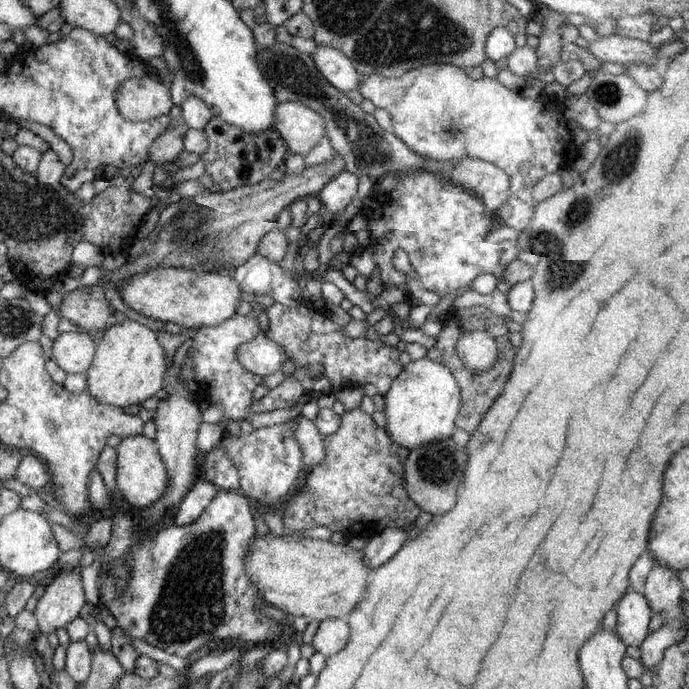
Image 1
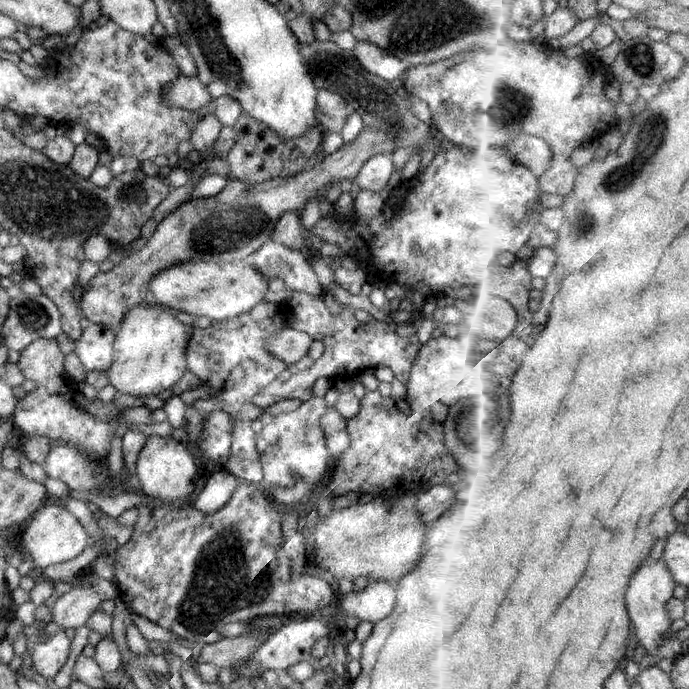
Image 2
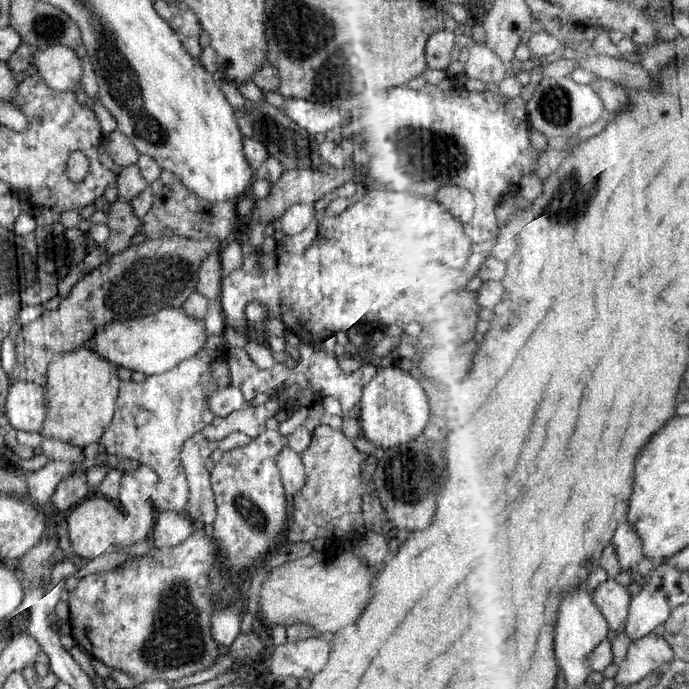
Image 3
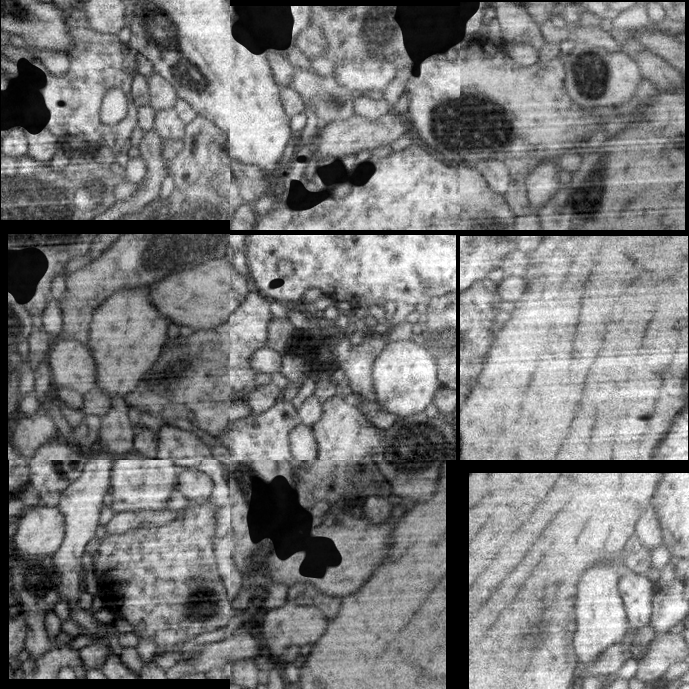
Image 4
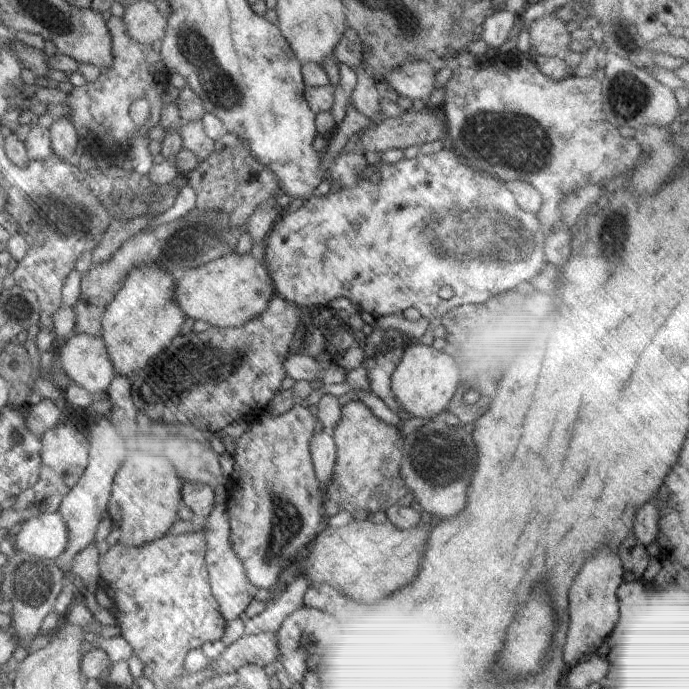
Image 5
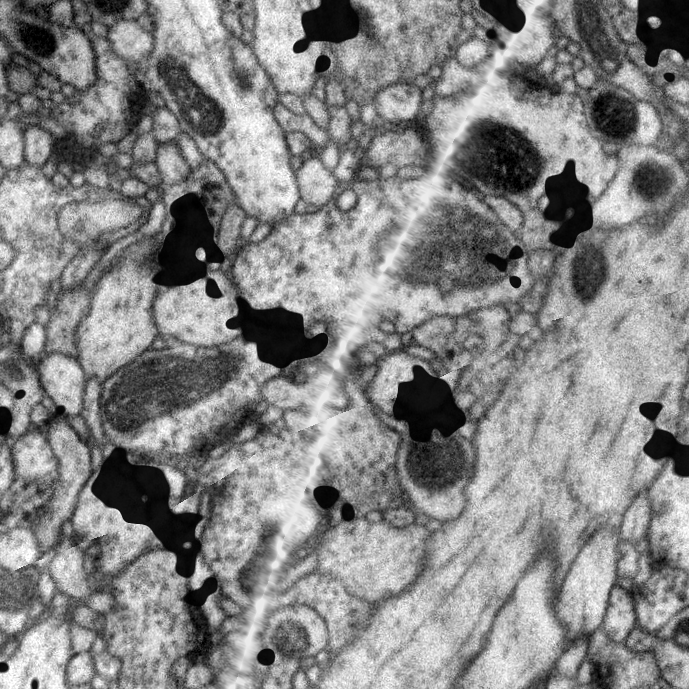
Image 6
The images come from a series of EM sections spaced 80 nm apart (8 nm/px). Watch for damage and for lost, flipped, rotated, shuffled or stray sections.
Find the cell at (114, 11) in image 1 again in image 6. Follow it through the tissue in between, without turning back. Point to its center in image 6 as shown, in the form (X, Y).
(128, 41)

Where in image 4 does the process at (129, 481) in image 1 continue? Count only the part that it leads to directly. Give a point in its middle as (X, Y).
(144, 475)

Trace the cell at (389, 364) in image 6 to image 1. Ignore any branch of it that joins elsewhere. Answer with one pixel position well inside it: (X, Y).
(422, 406)

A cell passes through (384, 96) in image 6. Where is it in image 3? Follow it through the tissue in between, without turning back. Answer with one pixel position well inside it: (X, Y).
(315, 118)

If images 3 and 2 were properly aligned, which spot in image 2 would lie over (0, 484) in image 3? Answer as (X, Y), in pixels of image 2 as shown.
(72, 427)

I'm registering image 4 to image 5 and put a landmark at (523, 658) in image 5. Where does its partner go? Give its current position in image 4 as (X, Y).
(532, 653)

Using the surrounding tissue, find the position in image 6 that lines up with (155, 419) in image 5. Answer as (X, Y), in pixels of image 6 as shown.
(119, 438)

